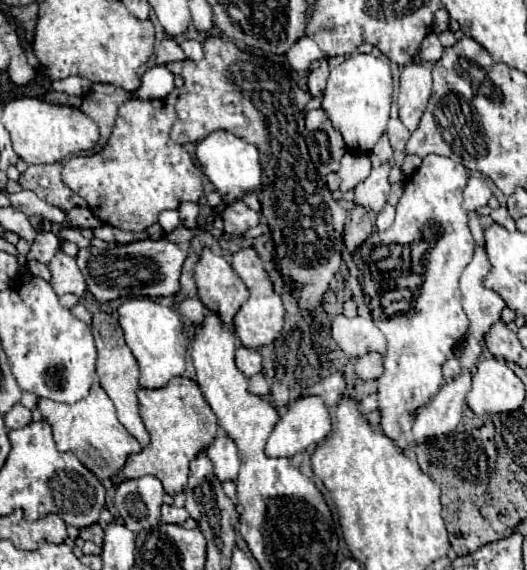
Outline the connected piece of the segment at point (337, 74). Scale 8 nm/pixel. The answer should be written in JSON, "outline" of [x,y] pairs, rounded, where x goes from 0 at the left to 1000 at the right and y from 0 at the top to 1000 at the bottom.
{"outline":[[[666,95],[651,112],[643,112],[639,119],[632,119],[628,123],[628,130],[624,130],[624,140],[620,140],[620,154],[617,154],[617,168],[613,168],[613,193],[620,196],[620,204],[624,204],[624,211],[632,214],[632,221],[636,221],[636,228],[643,228],[647,235],[651,235],[651,242],[655,242],[655,253],[658,253],[658,260],[666,267],[689,267],[689,270],[696,270],[696,267],[704,267],[704,260],[715,253],[715,246],[723,242],[723,235],[731,232],[731,221],[734,221],[734,214],[738,214],[738,186],[755,186],[755,207],[757,207],[757,182],[753,182],[753,168],[757,168],[757,140],[761,140],[761,123],[765,123],[769,116],[757,116],[742,109],[731,96],[725,95],[723,100],[712,100],[708,95]]]}

